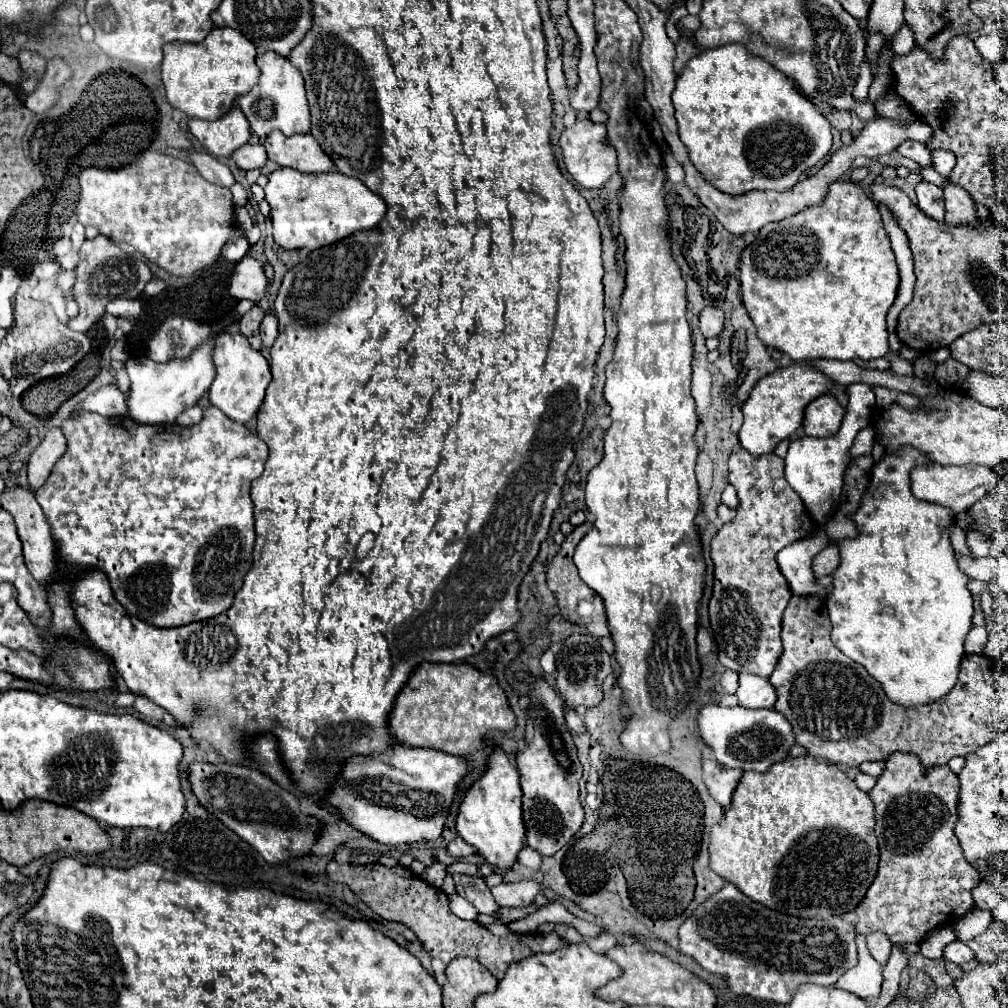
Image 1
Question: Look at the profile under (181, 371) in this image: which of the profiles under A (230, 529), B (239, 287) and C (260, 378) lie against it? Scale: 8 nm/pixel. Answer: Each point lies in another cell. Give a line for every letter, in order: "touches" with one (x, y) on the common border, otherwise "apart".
A: touches (149, 424)
B: apart
C: touches (213, 362)

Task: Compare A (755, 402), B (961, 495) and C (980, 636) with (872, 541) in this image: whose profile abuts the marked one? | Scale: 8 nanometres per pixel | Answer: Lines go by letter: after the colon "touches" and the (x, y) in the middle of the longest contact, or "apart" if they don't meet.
A: apart
B: touches (922, 499)
C: touches (964, 641)

